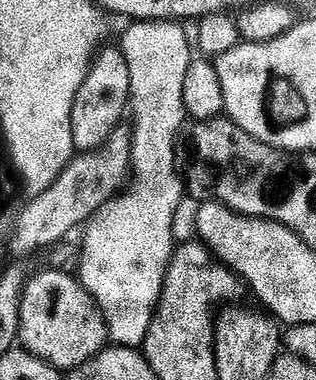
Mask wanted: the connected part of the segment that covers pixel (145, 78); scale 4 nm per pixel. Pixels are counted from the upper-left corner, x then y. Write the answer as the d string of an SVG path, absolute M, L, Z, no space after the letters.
M133 22L126 26L129 27L126 28L121 42L119 41L119 49L127 60L127 72L131 72L129 101L131 114L134 114L131 120L131 181L124 192L118 193L112 201L106 203L100 213L84 227L85 243L79 246L79 281L85 291L97 301L97 307L105 317L109 342L115 346L125 346L128 350L137 350L144 347L153 314L161 299L169 262L175 249L173 221L177 218L181 201L186 201L187 198L187 187L179 169L176 148L179 135L187 122L183 84L187 77L187 68L195 61L195 50L191 45L190 31L188 34L181 22Z

